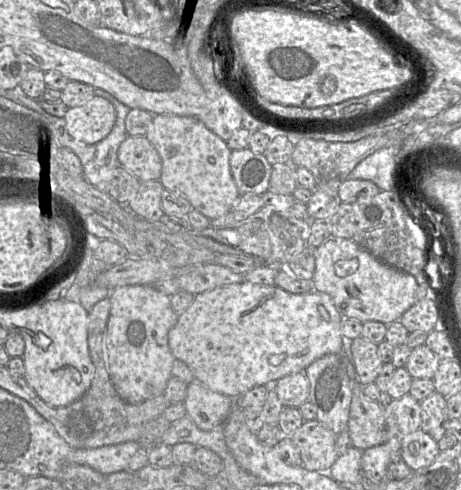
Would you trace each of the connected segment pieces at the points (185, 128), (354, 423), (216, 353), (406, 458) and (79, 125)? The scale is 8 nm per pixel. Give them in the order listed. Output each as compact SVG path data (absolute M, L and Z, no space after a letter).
M174 114L153 116L145 136L162 160L159 181L164 189L183 195L193 209L210 220L229 212L240 193L231 174L231 150L226 141L214 134L197 118Z
M357 375L353 381L353 395L350 405L348 432L353 446L364 451L387 441L385 407L368 399Z
M243 280L239 283L223 285L194 295L194 299L190 306L185 311L178 314L177 322L169 331L168 345L174 358L184 362L191 368L196 381L208 387L212 391L219 392L235 399L238 395L258 385L264 385L269 390L271 385L280 378L292 373L304 372L304 370L318 358L326 354L345 351L347 341L343 337L341 331L342 318L342 315L336 309L333 301L327 294L319 293L315 290L312 290L309 293L292 294L275 285L264 286Z
M419 429L402 440L401 459L413 470L428 467L438 456L438 442Z
M93 96L80 106L68 108L64 120L69 135L75 141L94 145L103 141L113 130L116 111L107 99Z

